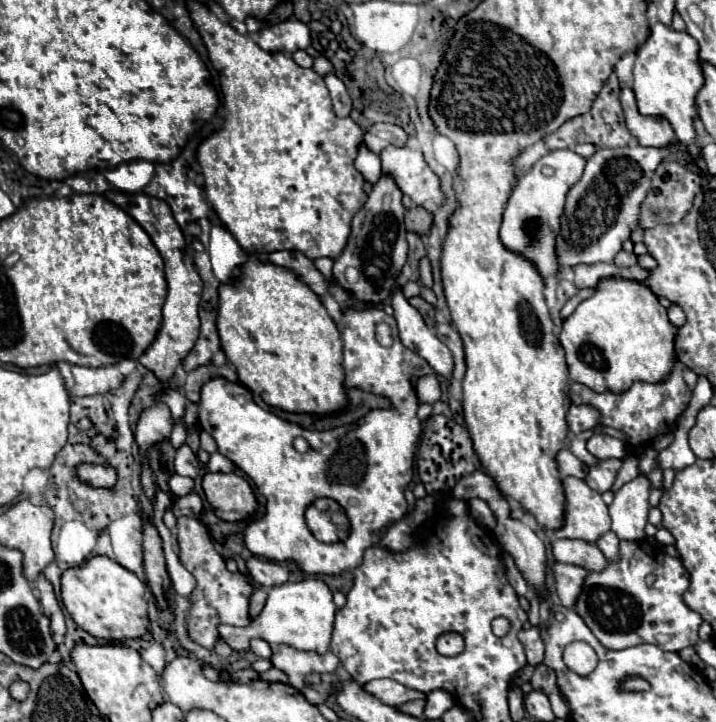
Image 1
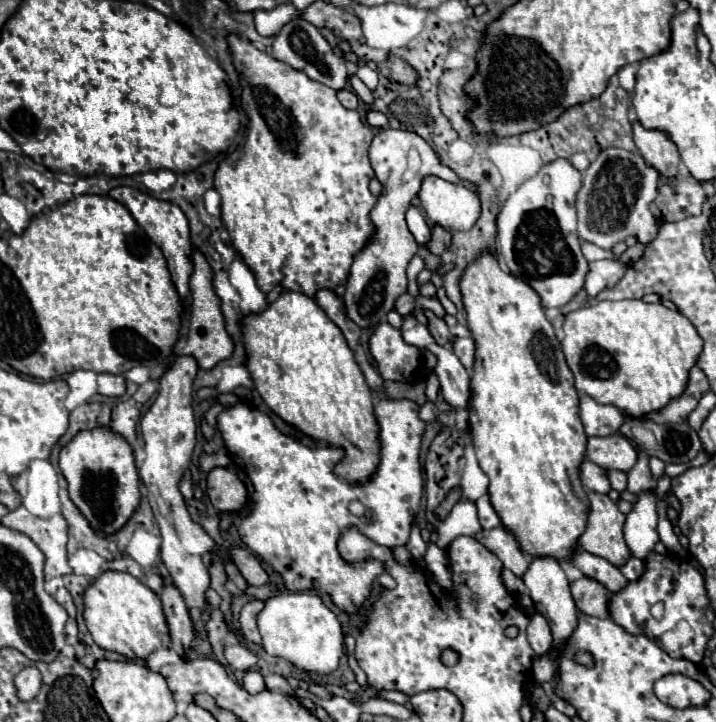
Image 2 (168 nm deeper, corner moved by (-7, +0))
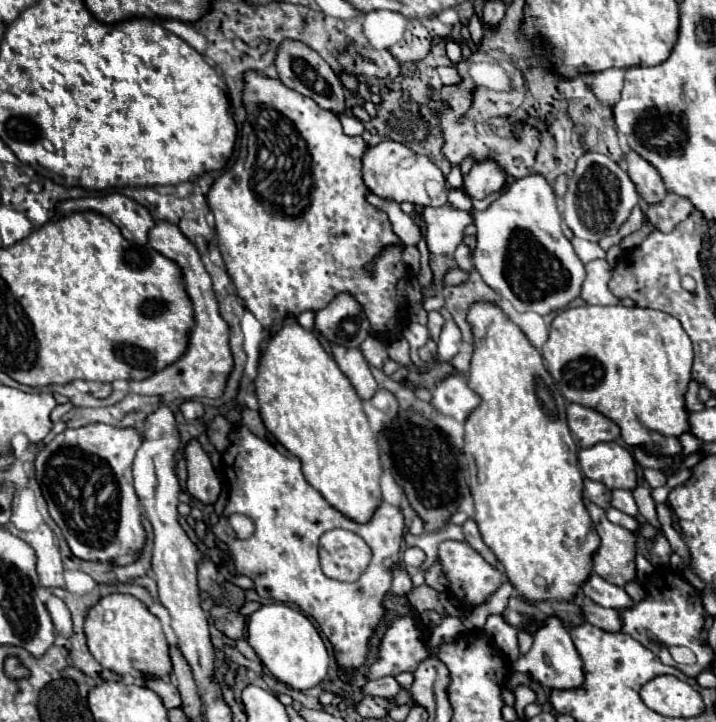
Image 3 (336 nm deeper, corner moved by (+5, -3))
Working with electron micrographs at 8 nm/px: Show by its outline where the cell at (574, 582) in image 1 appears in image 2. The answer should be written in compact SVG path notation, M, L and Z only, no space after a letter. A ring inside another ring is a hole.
M582 578L572 584L572 596L576 602L576 608L582 614L596 616L596 618L608 618L608 602L612 598L612 592L604 588L600 582L592 578Z

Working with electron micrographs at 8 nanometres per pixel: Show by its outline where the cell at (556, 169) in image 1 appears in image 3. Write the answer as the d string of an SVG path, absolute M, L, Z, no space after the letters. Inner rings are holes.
M528 175L514 181L506 193L500 193L496 201L484 211L472 211L476 225L478 245L474 249L472 261L480 271L482 279L492 287L500 301L508 301L516 311L534 311L538 315L548 315L550 311L564 309L572 299L580 295L582 281L586 277L584 263L574 253L572 243L562 233L562 215L558 211L558 197L552 183L540 175Z

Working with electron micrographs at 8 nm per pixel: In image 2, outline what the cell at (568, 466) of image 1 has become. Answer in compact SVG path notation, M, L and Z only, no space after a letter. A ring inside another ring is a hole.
M584 460L580 470L582 470L582 484L586 486L586 490L600 492L600 494L610 492L610 482L608 482L608 476L606 476L606 470L602 470L600 466L596 466L590 460Z

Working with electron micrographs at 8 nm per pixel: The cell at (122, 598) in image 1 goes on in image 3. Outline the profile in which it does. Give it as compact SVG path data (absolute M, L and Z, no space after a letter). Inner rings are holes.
M110 593L102 597L96 605L88 609L88 615L84 619L84 635L94 659L114 673L164 677L172 671L168 641L164 637L162 625L158 617L152 615L148 607L134 595Z

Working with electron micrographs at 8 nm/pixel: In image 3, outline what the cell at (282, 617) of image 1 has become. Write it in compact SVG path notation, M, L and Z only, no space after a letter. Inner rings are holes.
M286 603L262 605L258 611L250 615L248 643L252 645L256 655L262 659L262 663L268 667L268 671L276 679L284 681L294 689L306 691L310 687L316 687L328 673L330 655L326 651L326 645L318 629L300 609L290 607Z

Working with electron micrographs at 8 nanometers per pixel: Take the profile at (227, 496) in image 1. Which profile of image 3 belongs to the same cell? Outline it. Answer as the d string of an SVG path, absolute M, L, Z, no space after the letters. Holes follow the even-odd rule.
M190 441L186 447L186 459L188 459L188 493L194 495L204 505L214 505L220 497L222 485L220 479L210 463L210 457L202 451L198 441Z

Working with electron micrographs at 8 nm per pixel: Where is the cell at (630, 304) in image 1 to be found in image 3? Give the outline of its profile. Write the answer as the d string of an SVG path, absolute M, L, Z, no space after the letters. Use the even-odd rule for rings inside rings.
M582 305L564 309L554 317L550 339L542 347L548 371L554 377L560 393L578 405L596 409L616 421L626 445L644 445L652 453L680 453L678 437L688 431L688 411L684 409L684 393L692 369L692 341L680 321L664 311L642 307L600 307Z

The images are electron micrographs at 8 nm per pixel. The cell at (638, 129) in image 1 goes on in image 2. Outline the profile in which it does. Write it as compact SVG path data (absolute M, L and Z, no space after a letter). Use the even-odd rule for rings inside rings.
M640 122L634 124L634 142L640 150L644 162L654 168L664 178L674 178L678 174L680 156L676 154L676 146L668 142L666 134L660 134L658 130L644 130Z

